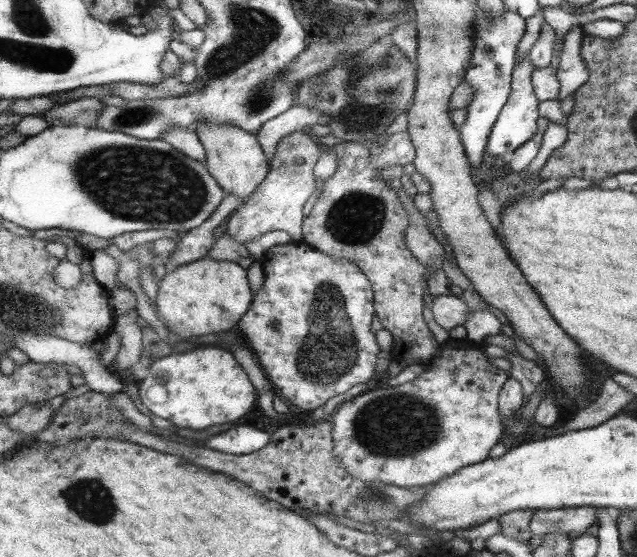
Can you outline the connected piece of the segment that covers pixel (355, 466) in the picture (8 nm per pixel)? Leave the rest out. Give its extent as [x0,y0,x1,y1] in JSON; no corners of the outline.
[330,337,509,489]

